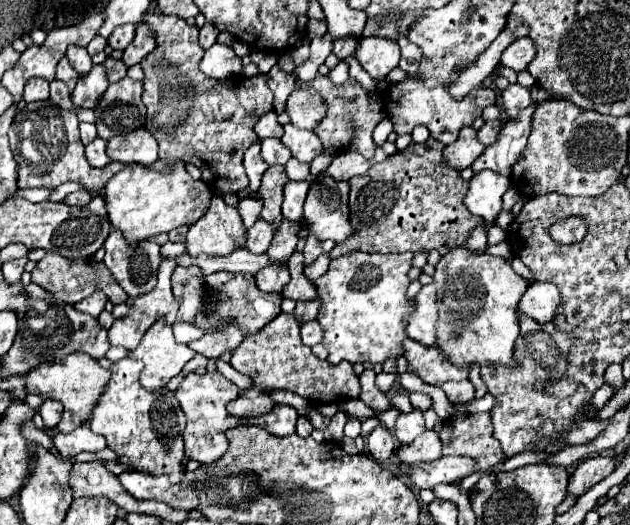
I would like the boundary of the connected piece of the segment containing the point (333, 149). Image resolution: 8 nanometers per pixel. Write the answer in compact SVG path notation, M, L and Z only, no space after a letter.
M316 75L314 81L308 83L300 83L300 79L296 79L296 87L312 87L320 97L324 97L324 103L328 107L324 119L314 127L314 133L322 139L324 150L335 158L340 151L356 151L360 155L364 155L366 159L374 157L374 141L372 141L372 131L374 127L386 117L384 115L384 105L376 103L372 105L372 93L374 89L366 89L362 87L358 81L344 81L342 85L334 85L328 77Z

